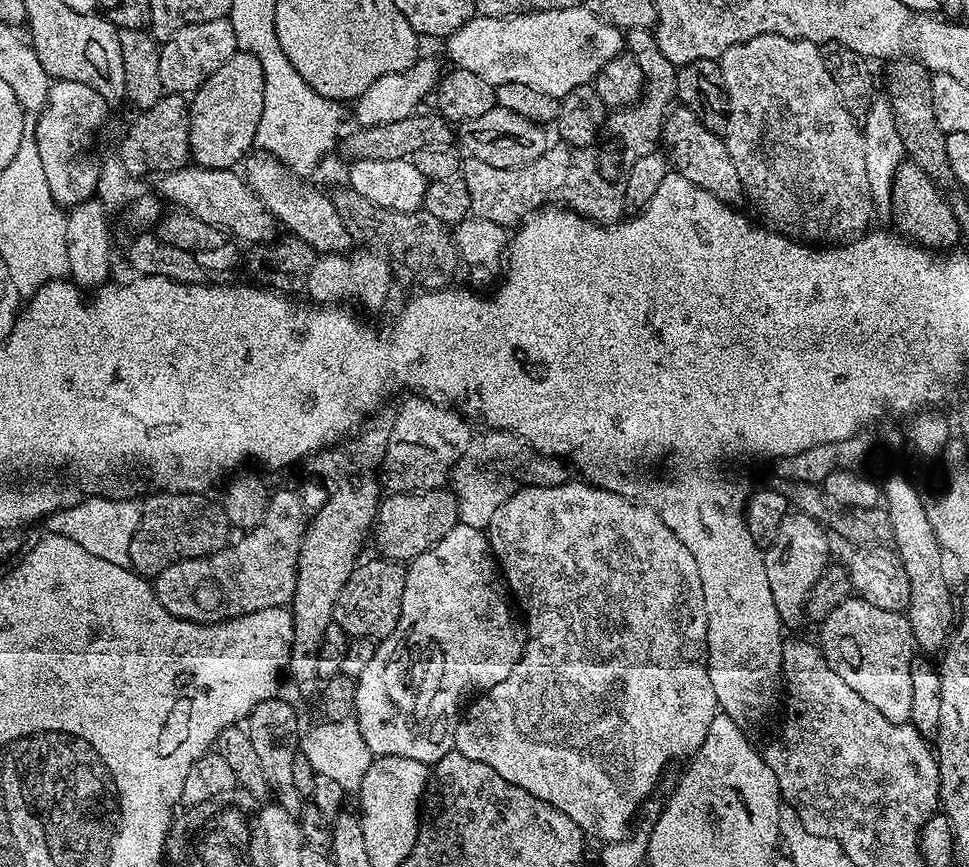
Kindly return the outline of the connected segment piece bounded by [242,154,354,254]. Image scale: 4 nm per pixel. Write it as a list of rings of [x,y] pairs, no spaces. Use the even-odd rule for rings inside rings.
[[[267,154],[249,155],[243,165],[242,172],[248,185],[254,190],[254,194],[258,194],[261,202],[276,215],[277,221],[283,227],[285,224],[288,227],[285,229],[291,235],[306,242],[316,253],[347,253],[353,247],[352,235],[346,230],[331,195],[325,194],[323,196],[322,193],[296,181],[292,177],[295,175],[289,169]]]

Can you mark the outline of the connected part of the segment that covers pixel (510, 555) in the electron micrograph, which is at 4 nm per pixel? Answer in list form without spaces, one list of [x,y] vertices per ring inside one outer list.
[[[529,483],[524,486],[528,488],[517,487],[506,498],[506,502],[502,502],[502,506],[494,510],[494,518],[490,518],[486,529],[488,545],[492,547],[499,571],[522,616],[524,611],[524,653],[514,670],[510,670],[510,674],[506,674],[506,678],[502,678],[498,686],[477,695],[469,703],[473,703],[469,708],[467,705],[456,726],[455,751],[466,754],[466,758],[474,762],[486,762],[486,766],[498,770],[498,774],[502,774],[506,782],[514,782],[514,786],[522,786],[530,794],[534,794],[534,798],[550,802],[550,806],[562,810],[562,814],[566,814],[570,822],[577,824],[584,831],[585,837],[592,839],[593,836],[599,842],[619,842],[629,835],[628,823],[635,818],[644,799],[655,790],[664,767],[671,760],[683,761],[691,757],[698,746],[702,746],[702,738],[706,738],[706,730],[710,730],[710,722],[714,722],[718,705],[714,698],[714,686],[710,686],[706,602],[694,554],[686,550],[678,534],[674,534],[674,530],[670,530],[670,526],[666,526],[666,522],[662,522],[662,518],[652,508],[626,496],[619,496],[617,492],[608,492],[605,488],[584,483]]]

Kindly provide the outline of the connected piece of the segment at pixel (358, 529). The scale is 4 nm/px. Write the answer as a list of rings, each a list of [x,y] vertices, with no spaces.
[[[391,411],[378,415],[373,415],[372,421],[369,419],[359,431],[349,435],[343,442],[321,448],[306,464],[324,483],[324,492],[328,497],[317,510],[316,517],[313,520],[311,517],[304,529],[296,567],[296,585],[290,605],[292,649],[288,655],[286,672],[287,675],[292,675],[294,683],[301,684],[304,688],[317,687],[318,650],[322,646],[322,634],[326,634],[326,626],[334,623],[334,602],[338,602],[342,586],[346,586],[350,574],[361,559],[360,547],[367,536],[369,539],[376,510],[380,507],[382,480],[378,473],[384,463],[386,446],[390,442],[394,416]]]

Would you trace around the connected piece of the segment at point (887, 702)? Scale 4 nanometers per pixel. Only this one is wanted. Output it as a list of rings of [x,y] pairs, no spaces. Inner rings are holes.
[[[850,598],[838,606],[838,610],[830,610],[830,614],[819,625],[820,640],[818,647],[824,653],[826,662],[850,686],[850,690],[858,690],[878,714],[882,714],[895,724],[907,724],[910,721],[910,674],[914,663],[914,641],[908,625],[907,615],[890,610],[882,610],[878,606],[870,606],[870,602],[859,598]]]

